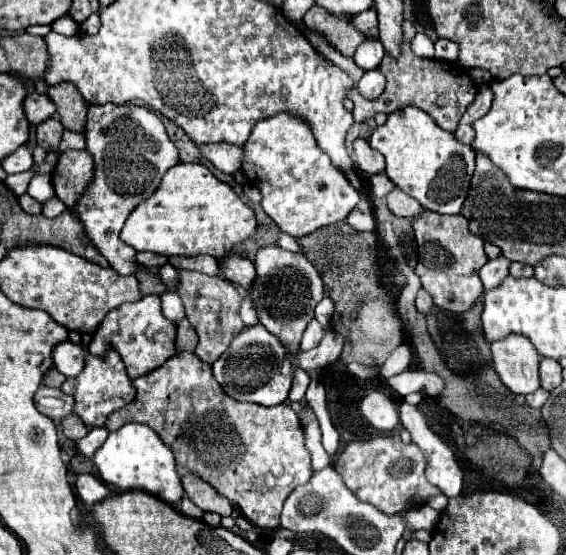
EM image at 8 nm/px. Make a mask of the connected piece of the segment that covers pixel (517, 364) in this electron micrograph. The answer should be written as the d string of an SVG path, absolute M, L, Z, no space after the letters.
M511 334L491 344L493 368L501 382L515 394L531 394L539 388L539 360L535 346L527 338Z

